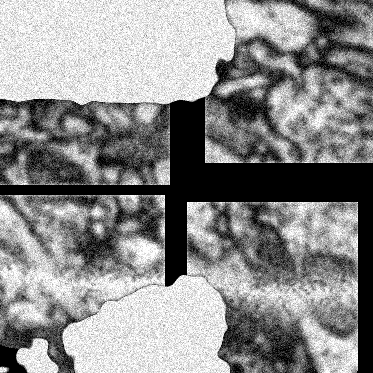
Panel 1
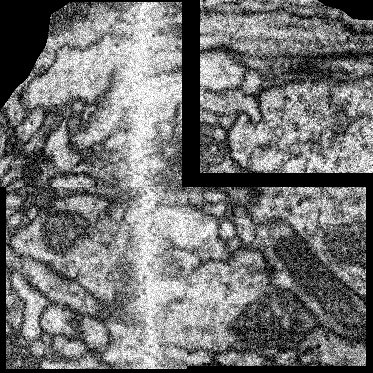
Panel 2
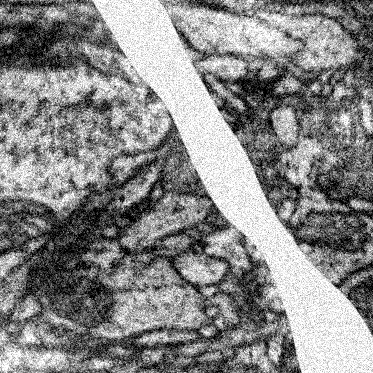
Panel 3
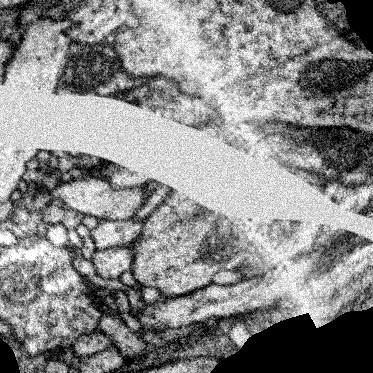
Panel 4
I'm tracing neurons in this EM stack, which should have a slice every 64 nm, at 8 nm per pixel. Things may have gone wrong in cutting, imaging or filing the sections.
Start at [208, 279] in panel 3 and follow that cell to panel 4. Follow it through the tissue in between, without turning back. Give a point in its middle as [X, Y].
[108, 264]

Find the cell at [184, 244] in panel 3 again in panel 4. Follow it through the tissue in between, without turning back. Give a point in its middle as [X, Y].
[120, 233]

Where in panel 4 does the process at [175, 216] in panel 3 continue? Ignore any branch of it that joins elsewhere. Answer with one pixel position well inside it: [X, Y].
[93, 197]

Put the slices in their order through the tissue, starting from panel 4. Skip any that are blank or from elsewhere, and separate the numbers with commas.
4, 2, 1, 3

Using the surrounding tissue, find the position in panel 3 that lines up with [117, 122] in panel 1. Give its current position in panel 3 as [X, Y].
[303, 161]

